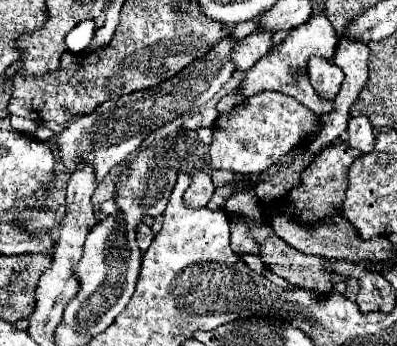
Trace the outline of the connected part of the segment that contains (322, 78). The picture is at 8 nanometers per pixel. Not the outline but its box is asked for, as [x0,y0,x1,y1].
[307,55,343,101]

